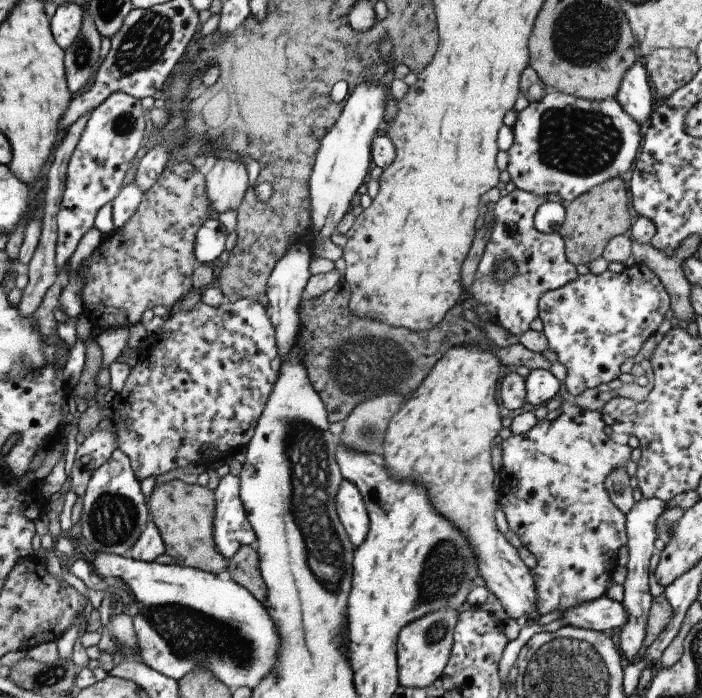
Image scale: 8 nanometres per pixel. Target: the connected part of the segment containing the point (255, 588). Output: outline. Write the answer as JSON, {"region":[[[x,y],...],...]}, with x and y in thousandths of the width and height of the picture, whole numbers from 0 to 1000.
{"region":[[[356,781],[343,782],[325,804],[321,827],[352,842],[373,865],[379,860],[380,840],[370,819],[368,792]]]}

